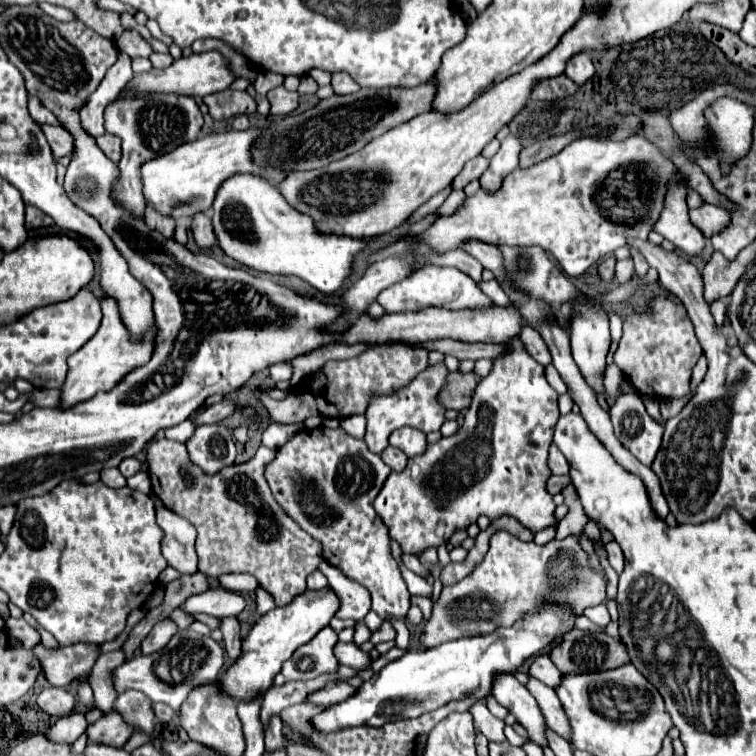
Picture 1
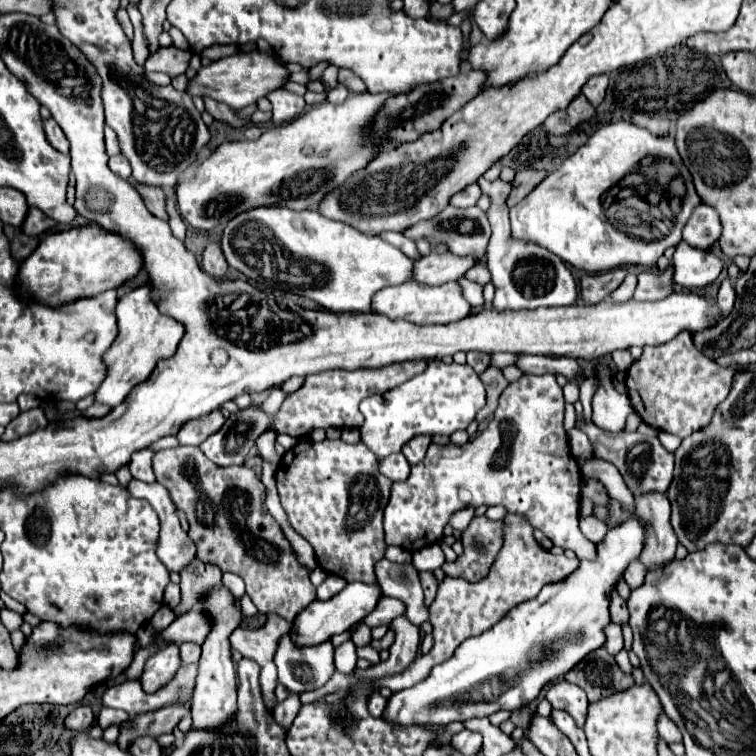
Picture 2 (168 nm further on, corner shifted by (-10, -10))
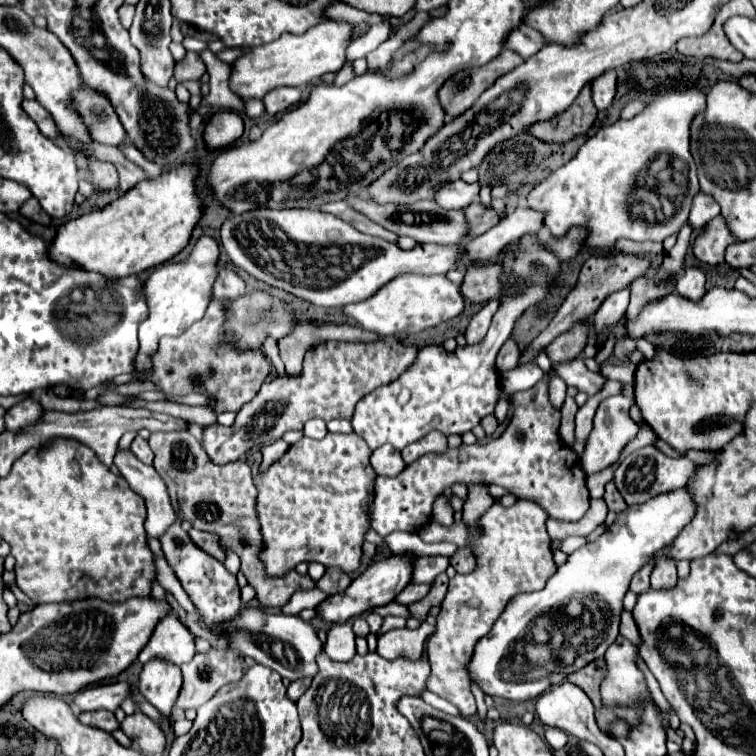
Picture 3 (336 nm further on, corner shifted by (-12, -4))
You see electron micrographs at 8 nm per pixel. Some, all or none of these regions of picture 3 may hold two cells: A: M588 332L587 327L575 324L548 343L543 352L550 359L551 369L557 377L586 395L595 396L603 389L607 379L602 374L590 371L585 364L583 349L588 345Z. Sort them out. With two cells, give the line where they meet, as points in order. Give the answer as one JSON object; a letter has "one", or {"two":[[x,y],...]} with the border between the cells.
{"A":{"two":[[582,354],[568,360],[552,363]]}}

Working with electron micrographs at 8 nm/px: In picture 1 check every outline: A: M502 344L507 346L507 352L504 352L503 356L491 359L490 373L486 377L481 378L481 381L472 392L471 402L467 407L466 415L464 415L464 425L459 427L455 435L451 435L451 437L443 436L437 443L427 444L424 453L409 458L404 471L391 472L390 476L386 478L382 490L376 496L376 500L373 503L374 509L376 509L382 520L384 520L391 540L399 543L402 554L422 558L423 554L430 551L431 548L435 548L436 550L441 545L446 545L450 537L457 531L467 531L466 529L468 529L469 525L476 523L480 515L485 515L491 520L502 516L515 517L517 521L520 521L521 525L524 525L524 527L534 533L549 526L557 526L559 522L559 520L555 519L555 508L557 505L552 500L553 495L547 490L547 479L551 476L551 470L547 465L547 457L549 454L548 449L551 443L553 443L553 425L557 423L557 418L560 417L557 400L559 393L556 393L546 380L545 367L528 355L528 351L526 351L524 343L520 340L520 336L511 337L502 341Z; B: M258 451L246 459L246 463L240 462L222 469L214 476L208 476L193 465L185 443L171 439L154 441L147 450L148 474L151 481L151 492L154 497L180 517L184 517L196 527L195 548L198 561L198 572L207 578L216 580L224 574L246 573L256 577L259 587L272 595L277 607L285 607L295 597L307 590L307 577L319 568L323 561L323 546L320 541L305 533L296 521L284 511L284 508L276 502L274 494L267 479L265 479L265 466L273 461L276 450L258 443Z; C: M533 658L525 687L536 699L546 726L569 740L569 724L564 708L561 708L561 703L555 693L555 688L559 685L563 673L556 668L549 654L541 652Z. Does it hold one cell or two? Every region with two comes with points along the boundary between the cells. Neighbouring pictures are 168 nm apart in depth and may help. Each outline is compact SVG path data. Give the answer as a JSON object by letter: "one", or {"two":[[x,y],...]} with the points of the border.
{"A":"one","B":"one","C":{"two":[[529,671],[531,676],[535,676],[554,688]]}}

